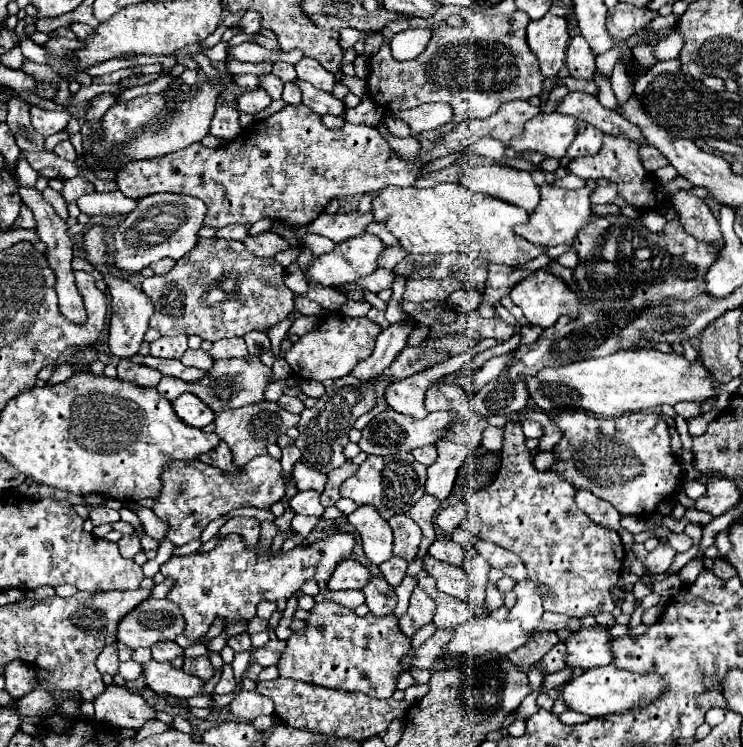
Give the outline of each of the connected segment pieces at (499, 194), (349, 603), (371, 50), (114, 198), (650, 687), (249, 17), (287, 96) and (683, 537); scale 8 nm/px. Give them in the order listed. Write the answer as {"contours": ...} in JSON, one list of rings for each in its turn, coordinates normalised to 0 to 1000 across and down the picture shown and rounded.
{"contours":[[[[627,205],[624,207],[624,221],[622,221],[622,229],[619,229],[619,248],[624,248],[630,256],[654,258],[654,261],[676,266],[681,272],[705,277],[711,285],[716,285],[716,280],[721,277],[721,272],[727,272],[724,248],[719,248],[719,242],[716,242],[716,237],[713,237],[711,229],[692,226],[686,221],[678,221],[678,218],[668,218],[662,213],[643,210],[638,205]]],[[[439,791],[436,794],[439,802],[447,802],[447,805],[455,805],[458,810],[463,813],[471,813],[471,815],[479,815],[482,810],[490,807],[490,794],[487,791]]],[[[506,43],[502,48],[493,54],[490,74],[499,75],[506,72],[510,68],[511,60],[514,60],[515,55],[517,50],[514,44]]],[[[164,256],[121,258],[105,266],[105,277],[110,285],[118,285],[120,289],[156,285],[170,288],[183,277],[183,269],[167,264]]],[[[816,890],[808,896],[789,896],[783,904],[767,909],[754,928],[764,949],[791,960],[810,960],[818,954],[845,952],[851,946],[867,946],[867,941],[888,930],[888,925],[894,925],[894,912],[888,904],[851,904],[845,898],[834,898],[832,893]]],[[[334,15],[323,25],[320,33],[328,39],[328,44],[347,44],[347,39],[350,39],[350,17],[345,20],[345,15]]],[[[385,111],[385,114],[382,114],[380,133],[382,133],[388,141],[404,141],[404,138],[406,138],[406,127],[404,127],[401,114],[398,114],[398,111]]],[[[899,714],[896,724],[915,740],[921,740],[921,738],[926,738],[931,732],[931,722],[923,714]]]]}

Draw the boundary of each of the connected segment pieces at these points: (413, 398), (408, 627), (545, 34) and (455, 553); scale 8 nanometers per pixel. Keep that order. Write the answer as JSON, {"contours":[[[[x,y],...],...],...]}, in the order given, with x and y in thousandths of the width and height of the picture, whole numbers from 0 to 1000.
{"contours":[[[[665,454],[650,455],[638,466],[619,473],[614,475],[614,478],[592,486],[592,489],[584,489],[584,491],[579,491],[576,497],[568,497],[568,499],[560,499],[560,502],[555,502],[555,505],[546,505],[546,507],[538,507],[538,510],[528,513],[528,518],[522,518],[522,523],[520,523],[522,545],[530,548],[530,550],[536,550],[536,553],[544,553],[544,556],[568,561],[571,556],[576,556],[576,553],[571,550],[571,542],[568,542],[576,518],[579,518],[590,505],[603,502],[606,497],[622,494],[624,487],[631,486],[641,473],[647,473],[668,462],[670,462],[670,458]]],[[[563,786],[555,791],[552,799],[552,810],[549,818],[538,826],[538,842],[546,853],[555,853],[565,839],[581,834],[581,802],[576,802],[576,797],[571,797],[571,791],[565,791]]],[[[735,17],[729,25],[711,31],[708,52],[713,68],[724,79],[727,98],[738,106],[748,103],[762,79],[762,63],[767,52],[764,28],[759,23]]],[[[584,724],[579,730],[576,740],[581,740],[590,751],[600,751],[614,759],[622,759],[624,748],[627,748],[627,738],[611,724]]]]}

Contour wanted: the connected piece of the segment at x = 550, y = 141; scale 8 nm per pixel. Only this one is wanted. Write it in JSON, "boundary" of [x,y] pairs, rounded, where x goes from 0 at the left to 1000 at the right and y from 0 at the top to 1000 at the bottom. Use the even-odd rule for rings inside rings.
{"boundary":[[[727,151],[719,159],[713,159],[708,165],[703,181],[686,186],[686,191],[681,191],[681,197],[692,199],[697,205],[719,202],[732,210],[756,213],[781,167],[783,167],[781,159],[767,159],[764,154]]]}

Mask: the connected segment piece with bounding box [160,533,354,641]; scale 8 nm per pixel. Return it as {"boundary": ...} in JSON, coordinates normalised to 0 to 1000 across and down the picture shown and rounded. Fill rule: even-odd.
{"boundary":[[[452,714],[415,732],[401,730],[388,740],[361,738],[361,743],[345,743],[342,735],[334,738],[328,732],[326,719],[307,716],[283,740],[231,746],[215,759],[215,767],[237,778],[237,783],[226,794],[226,802],[248,818],[248,850],[264,858],[280,845],[280,839],[293,826],[301,826],[307,834],[318,834],[323,829],[336,831],[345,823],[345,810],[355,802],[390,802],[393,794],[401,791],[412,778],[441,780],[447,759],[466,748],[474,740],[474,732],[476,716]]]}

